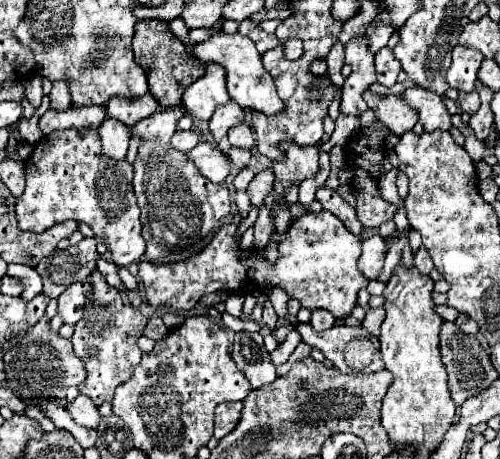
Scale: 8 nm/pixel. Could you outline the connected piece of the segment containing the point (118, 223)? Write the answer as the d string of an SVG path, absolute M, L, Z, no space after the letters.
M54 131L42 137L26 161L26 189L16 201L18 227L42 233L66 219L86 223L102 239L118 267L138 263L144 255L140 209L132 191L132 165L100 155L98 131Z

